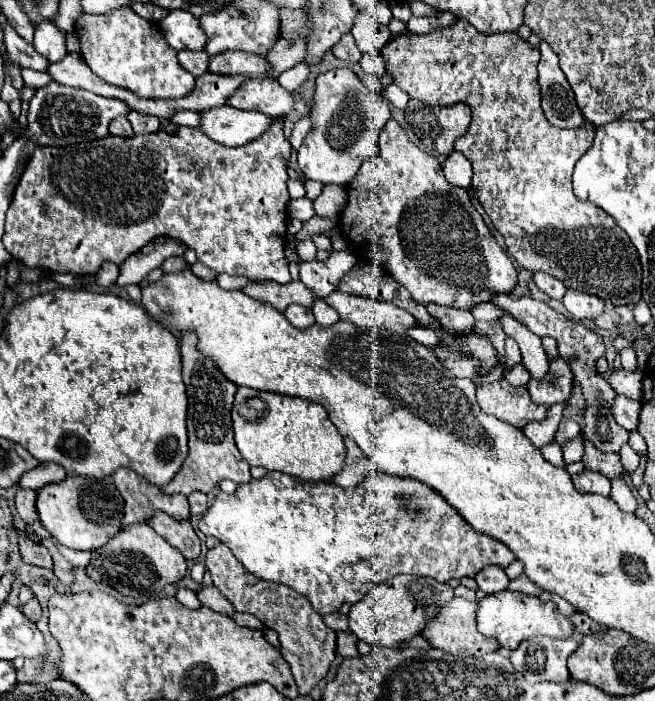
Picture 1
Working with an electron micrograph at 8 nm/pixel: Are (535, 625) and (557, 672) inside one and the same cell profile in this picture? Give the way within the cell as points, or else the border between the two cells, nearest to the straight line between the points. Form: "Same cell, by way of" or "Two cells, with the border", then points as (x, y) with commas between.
Two cells, with the border (511, 651), (516, 650), (520, 642), (528, 638), (540, 636), (569, 638), (573, 636), (573, 633)

